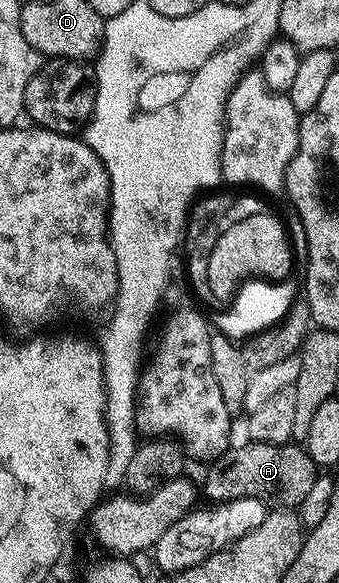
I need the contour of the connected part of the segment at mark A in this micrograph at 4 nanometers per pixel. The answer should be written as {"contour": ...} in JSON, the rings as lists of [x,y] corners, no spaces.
{"contour":[[[267,442],[244,444],[228,450],[209,465],[206,479],[200,482],[200,490],[207,503],[255,498],[274,508],[294,508],[301,504],[319,475],[316,463],[305,449],[292,442],[278,446]]]}

